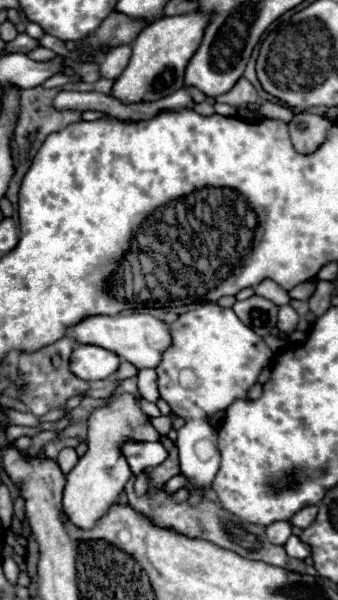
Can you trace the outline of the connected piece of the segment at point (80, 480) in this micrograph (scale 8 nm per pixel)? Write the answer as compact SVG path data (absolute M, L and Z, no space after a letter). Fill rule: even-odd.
M120 395L106 407L96 409L88 419L88 451L78 465L68 473L62 495L64 517L80 529L92 529L118 503L126 481L132 477L128 461L120 453L120 445L128 439L134 441L158 441L160 435L154 427L146 425L146 415L138 407L132 395Z

